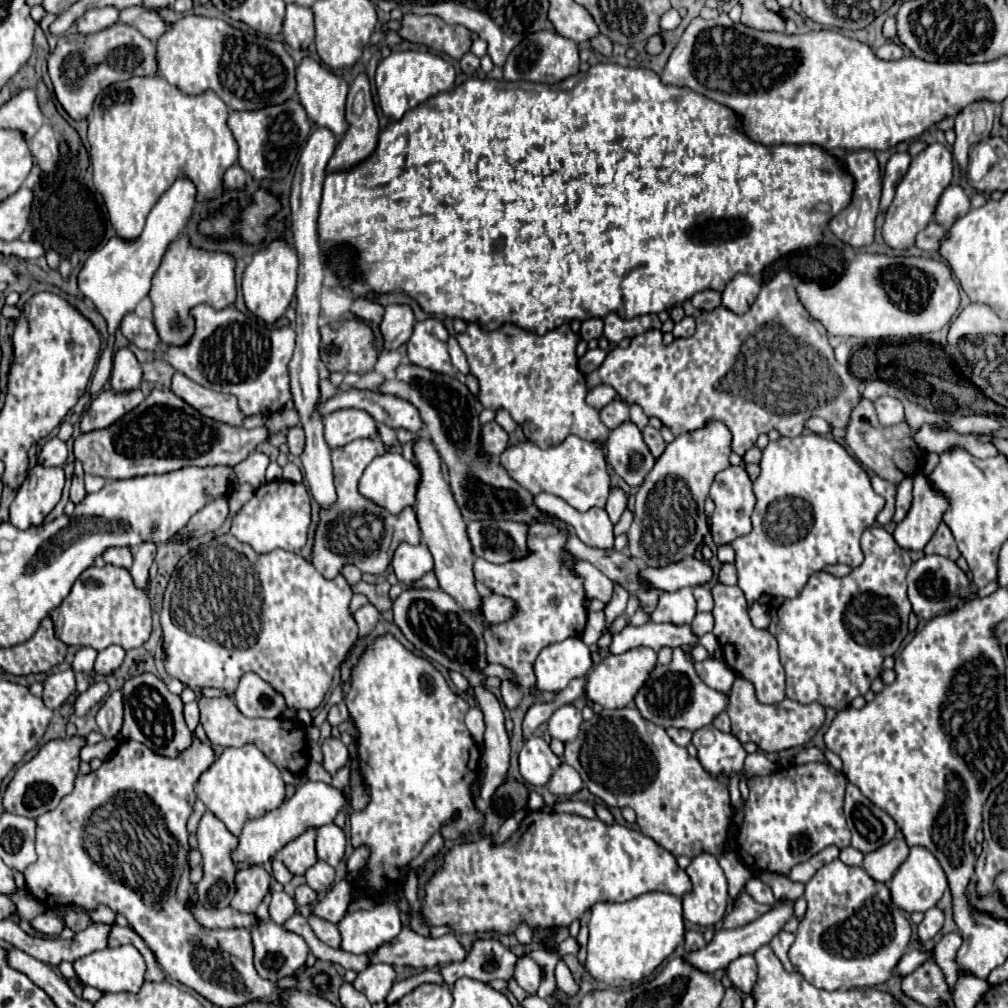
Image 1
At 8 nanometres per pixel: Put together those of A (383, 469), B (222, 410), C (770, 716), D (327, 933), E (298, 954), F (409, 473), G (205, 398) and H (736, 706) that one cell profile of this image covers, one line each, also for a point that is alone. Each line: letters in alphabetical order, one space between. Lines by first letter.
A F
B G
C H
D
E

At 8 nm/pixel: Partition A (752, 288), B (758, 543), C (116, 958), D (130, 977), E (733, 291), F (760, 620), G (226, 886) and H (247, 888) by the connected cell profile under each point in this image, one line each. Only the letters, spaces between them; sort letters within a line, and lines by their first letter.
A E
B
C D
F
G
H

